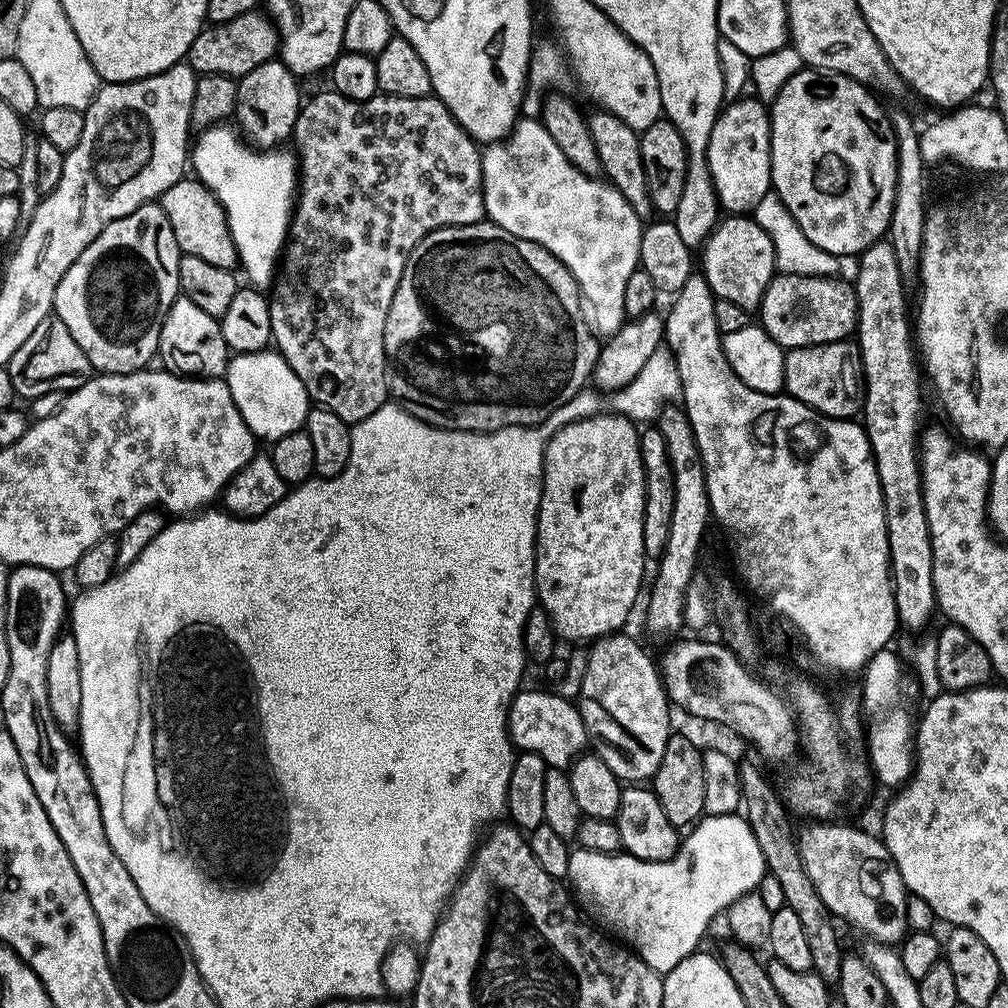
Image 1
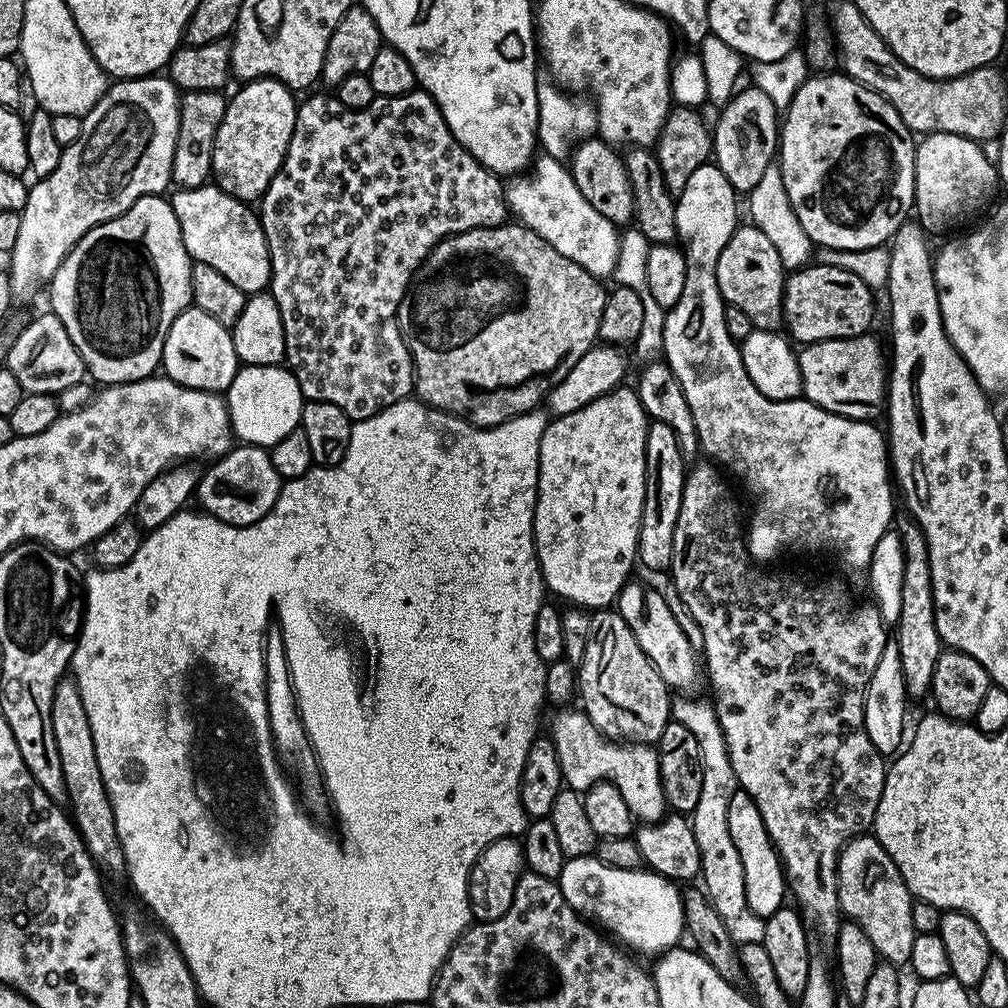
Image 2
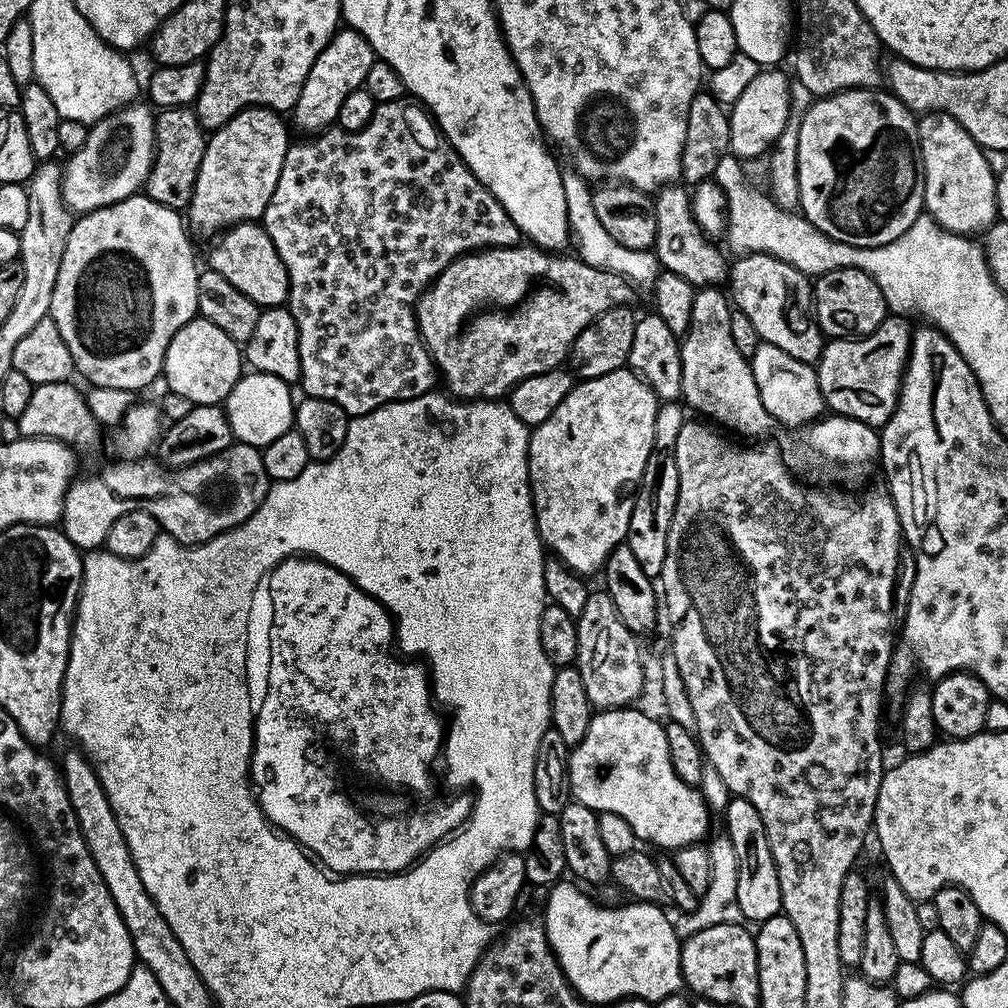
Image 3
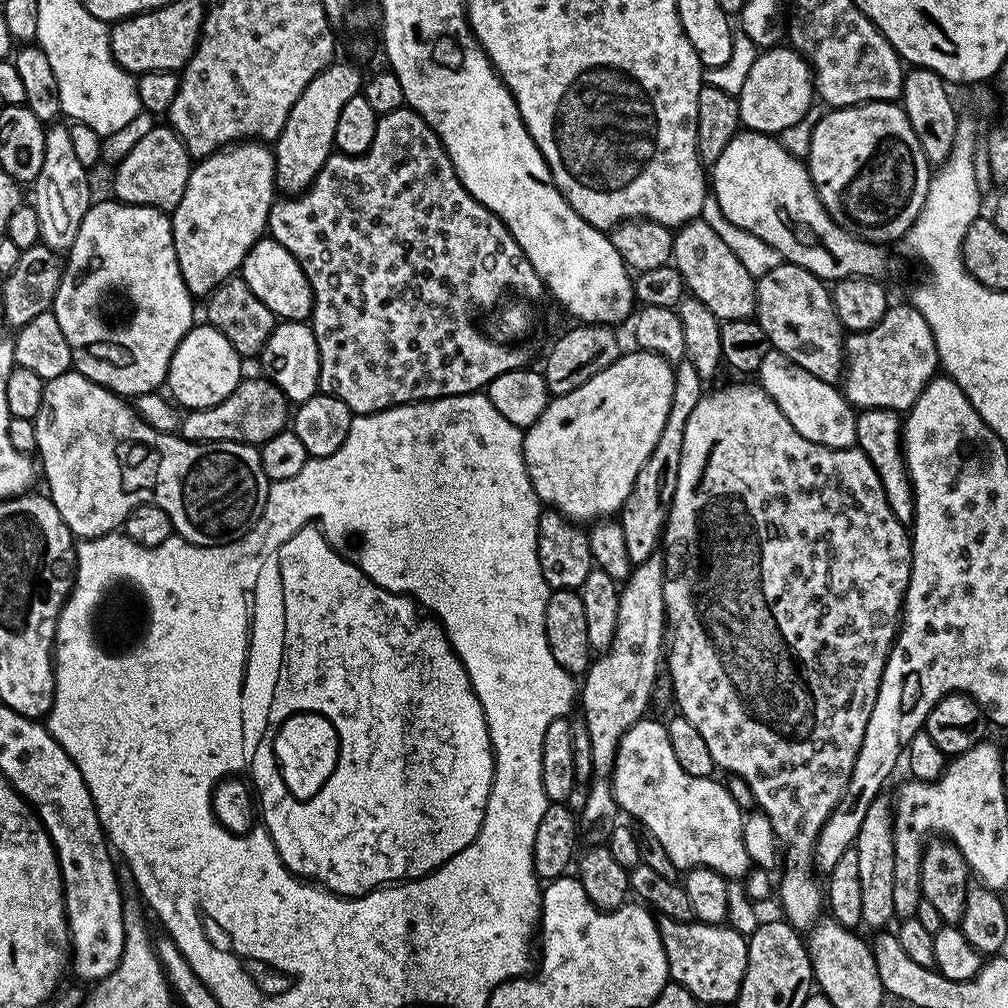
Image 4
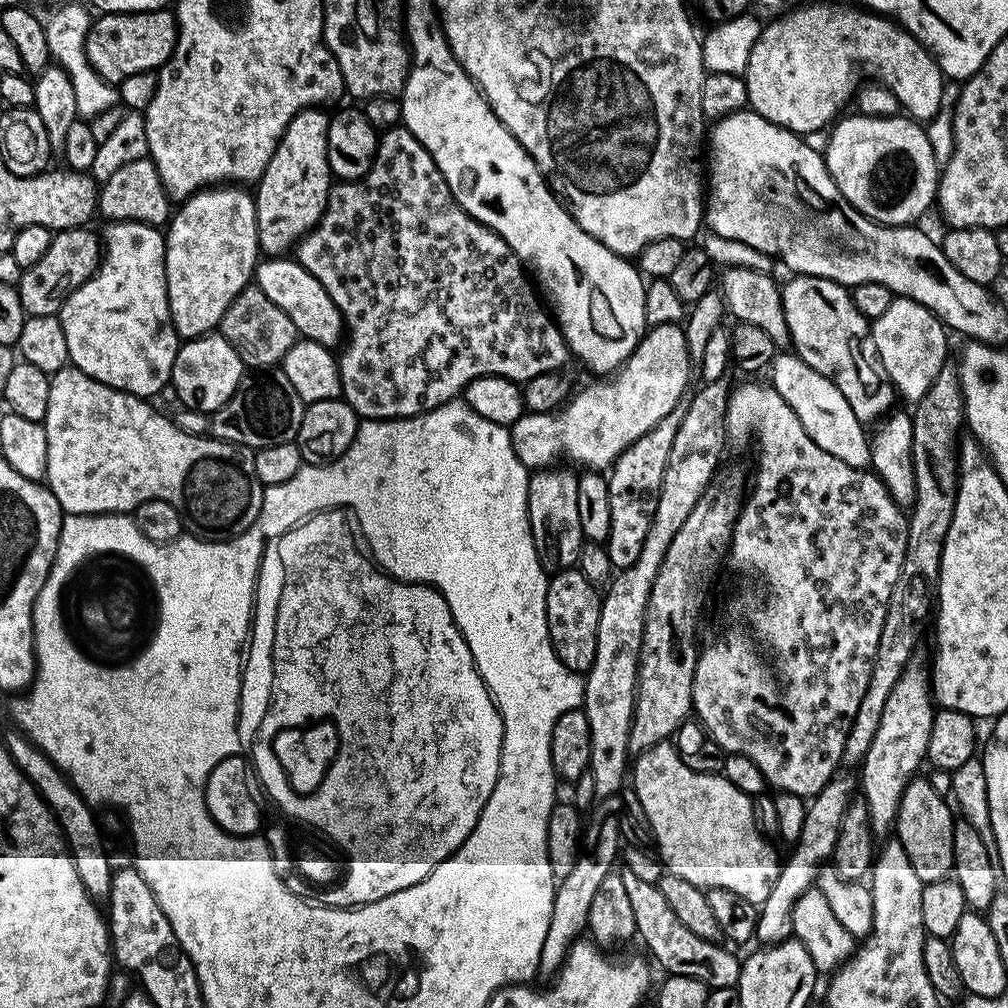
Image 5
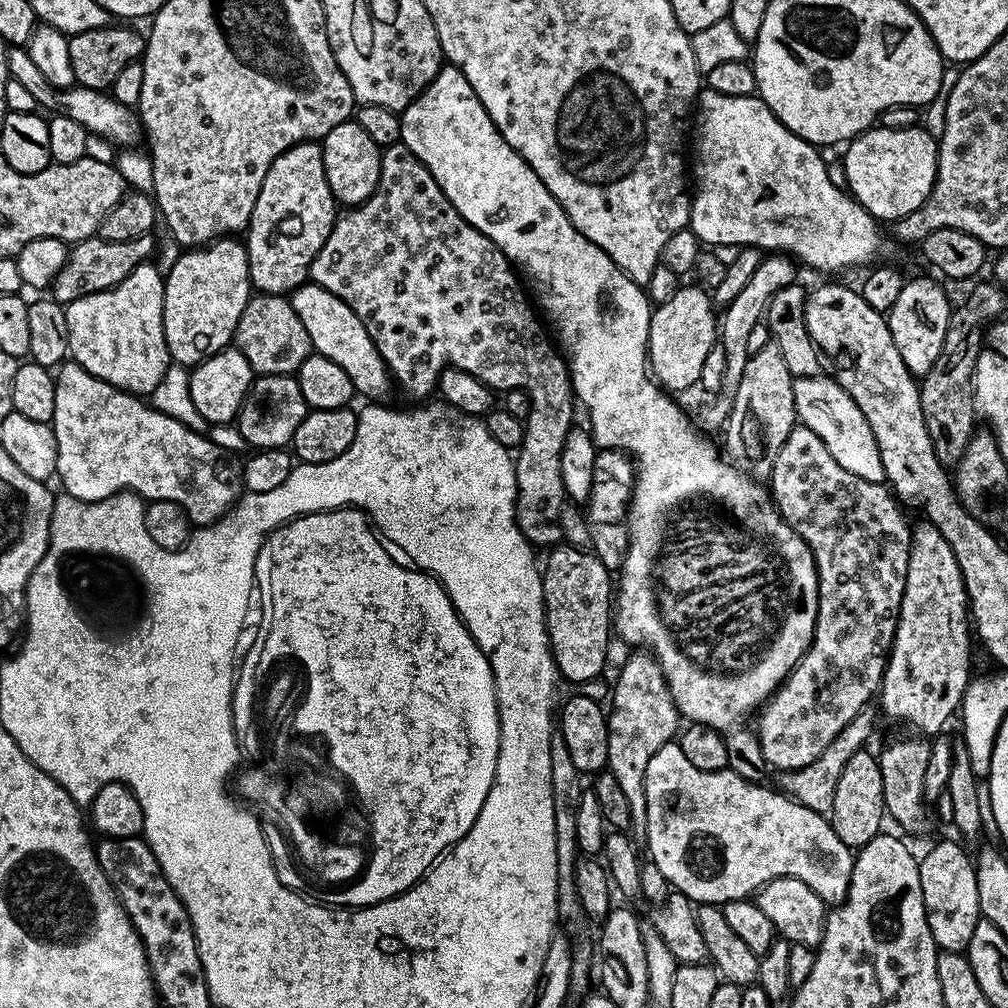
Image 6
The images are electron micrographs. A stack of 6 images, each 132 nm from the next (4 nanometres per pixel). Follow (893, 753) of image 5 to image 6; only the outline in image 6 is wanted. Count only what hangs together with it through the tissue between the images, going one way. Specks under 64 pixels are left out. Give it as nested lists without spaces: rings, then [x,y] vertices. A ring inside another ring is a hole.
[[[921,519],[920,525],[912,528],[912,545],[908,551],[908,573],[906,574],[906,586],[902,594],[902,602],[900,603],[900,616],[896,620],[896,637],[892,640],[890,655],[888,662],[884,666],[884,677],[880,683],[878,693],[878,704],[880,700],[879,711],[889,716],[892,720],[901,720],[904,724],[913,724],[915,731],[920,734],[928,734],[924,732],[932,732],[931,734],[940,734],[945,731],[944,723],[951,716],[955,717],[960,711],[960,704],[964,700],[964,691],[968,685],[972,672],[972,640],[974,644],[974,632],[970,627],[970,601],[968,599],[968,591],[964,585],[964,575],[958,566],[958,558],[954,556],[954,550],[950,546],[950,542],[946,542],[946,538],[942,534],[942,530],[933,524],[931,520]]]

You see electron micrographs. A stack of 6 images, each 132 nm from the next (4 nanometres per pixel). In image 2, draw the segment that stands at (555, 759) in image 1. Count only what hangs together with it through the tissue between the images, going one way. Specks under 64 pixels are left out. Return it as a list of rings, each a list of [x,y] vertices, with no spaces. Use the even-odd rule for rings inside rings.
[[[560,710],[556,717],[552,720],[552,732],[550,732],[550,738],[554,742],[554,750],[558,750],[558,762],[562,766],[562,774],[564,775],[564,782],[567,787],[572,788],[578,793],[585,793],[589,788],[595,786],[595,784],[613,784],[618,786],[618,794],[622,794],[622,798],[626,798],[626,806],[630,806],[633,817],[640,822],[651,822],[654,820],[661,820],[666,815],[666,805],[664,803],[664,791],[662,790],[662,778],[660,777],[660,754],[655,747],[647,744],[634,744],[631,742],[617,742],[615,740],[609,740],[607,736],[601,734],[599,730],[594,726],[594,722],[590,722],[590,718],[582,710],[576,710],[576,712],[562,712],[566,710]]]

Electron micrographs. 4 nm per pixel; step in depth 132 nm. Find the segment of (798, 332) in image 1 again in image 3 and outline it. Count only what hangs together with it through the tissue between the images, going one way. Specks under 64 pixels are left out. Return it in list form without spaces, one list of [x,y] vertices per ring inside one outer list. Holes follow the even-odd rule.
[[[857,268],[830,270],[815,277],[812,303],[816,323],[828,338],[869,336],[883,322],[884,317],[889,315],[886,302],[882,298],[882,290],[878,290],[875,282]]]

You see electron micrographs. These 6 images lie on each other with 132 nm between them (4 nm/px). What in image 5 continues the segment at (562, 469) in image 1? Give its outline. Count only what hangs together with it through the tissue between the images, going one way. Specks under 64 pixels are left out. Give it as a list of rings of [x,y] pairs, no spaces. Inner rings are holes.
[[[680,324],[649,327],[628,361],[607,378],[586,385],[559,410],[548,413],[525,411],[518,422],[510,426],[514,454],[518,454],[518,462],[529,470],[549,469],[563,461],[560,460],[563,456],[581,464],[584,470],[611,469],[613,462],[630,445],[658,426],[658,422],[685,399],[691,372],[694,372],[694,366],[688,358],[683,327]]]

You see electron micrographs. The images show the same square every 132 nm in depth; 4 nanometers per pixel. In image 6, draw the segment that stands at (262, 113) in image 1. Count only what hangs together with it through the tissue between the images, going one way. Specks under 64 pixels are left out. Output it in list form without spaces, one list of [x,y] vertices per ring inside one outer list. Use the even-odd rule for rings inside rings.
[[[221,238],[203,248],[181,251],[178,262],[174,262],[174,270],[164,276],[164,337],[168,355],[177,365],[195,366],[233,343],[238,318],[242,318],[242,310],[246,310],[246,302],[254,292],[252,279],[248,277],[248,250],[238,241]]]

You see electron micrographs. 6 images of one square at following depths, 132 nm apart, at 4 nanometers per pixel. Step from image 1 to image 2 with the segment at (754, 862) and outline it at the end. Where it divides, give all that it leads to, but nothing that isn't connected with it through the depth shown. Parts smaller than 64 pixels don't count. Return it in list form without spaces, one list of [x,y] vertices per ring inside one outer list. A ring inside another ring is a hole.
[[[591,855],[565,859],[558,883],[566,902],[570,902],[577,914],[599,926],[605,933],[613,932],[608,934],[615,937],[621,945],[629,944],[624,945],[629,949],[634,948],[655,957],[677,947],[685,935],[681,889],[657,872],[643,867],[618,870],[615,866],[606,866],[606,862]]]

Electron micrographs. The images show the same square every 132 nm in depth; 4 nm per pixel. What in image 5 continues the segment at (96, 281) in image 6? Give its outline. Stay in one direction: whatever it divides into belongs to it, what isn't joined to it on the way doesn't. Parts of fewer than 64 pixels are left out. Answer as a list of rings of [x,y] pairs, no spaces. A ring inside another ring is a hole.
[[[91,227],[64,228],[53,235],[46,254],[34,262],[34,266],[23,269],[16,292],[24,307],[25,317],[54,316],[64,307],[64,303],[100,268],[102,240],[91,232]]]

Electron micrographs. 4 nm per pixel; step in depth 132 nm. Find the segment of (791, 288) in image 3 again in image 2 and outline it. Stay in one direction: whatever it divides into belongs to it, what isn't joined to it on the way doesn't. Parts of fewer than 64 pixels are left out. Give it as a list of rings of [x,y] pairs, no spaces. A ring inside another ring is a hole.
[[[754,226],[737,227],[736,232],[730,238],[730,242],[726,242],[726,250],[722,250],[721,256],[718,258],[718,290],[724,295],[725,304],[733,304],[738,306],[738,310],[746,313],[746,318],[750,318],[753,329],[756,330],[776,330],[781,327],[784,319],[784,282],[786,279],[786,269],[782,266],[782,262],[778,258],[778,250],[774,250],[774,246],[770,243],[770,238],[766,238],[766,234],[762,234],[762,230],[758,230]]]

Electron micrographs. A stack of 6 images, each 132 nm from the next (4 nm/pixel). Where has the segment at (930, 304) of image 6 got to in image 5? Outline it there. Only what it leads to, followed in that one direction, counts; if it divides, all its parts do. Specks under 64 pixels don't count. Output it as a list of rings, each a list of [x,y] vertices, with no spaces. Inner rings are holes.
[[[896,296],[890,302],[890,307],[883,312],[882,318],[871,321],[870,341],[872,340],[873,346],[876,347],[877,357],[875,356],[875,359],[884,375],[892,381],[892,387],[896,389],[901,401],[915,402],[921,400],[926,394],[926,390],[930,390],[934,378],[938,378],[942,366],[949,359],[947,335],[949,336],[949,333],[944,324],[934,313],[926,310],[926,306],[922,306],[905,296]]]

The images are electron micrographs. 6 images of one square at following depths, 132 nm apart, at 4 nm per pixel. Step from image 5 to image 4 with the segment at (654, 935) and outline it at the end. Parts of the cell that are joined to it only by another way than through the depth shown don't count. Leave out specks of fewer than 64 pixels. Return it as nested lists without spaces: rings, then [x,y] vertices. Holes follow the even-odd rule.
[[[660,916],[660,937],[662,946],[666,950],[666,962],[668,963],[669,977],[675,983],[681,984],[701,1005],[704,1004],[728,1004],[735,1001],[740,993],[742,978],[746,974],[746,962],[748,961],[748,941],[746,936],[737,932],[731,926],[719,924],[702,924],[699,922],[685,922]]]

